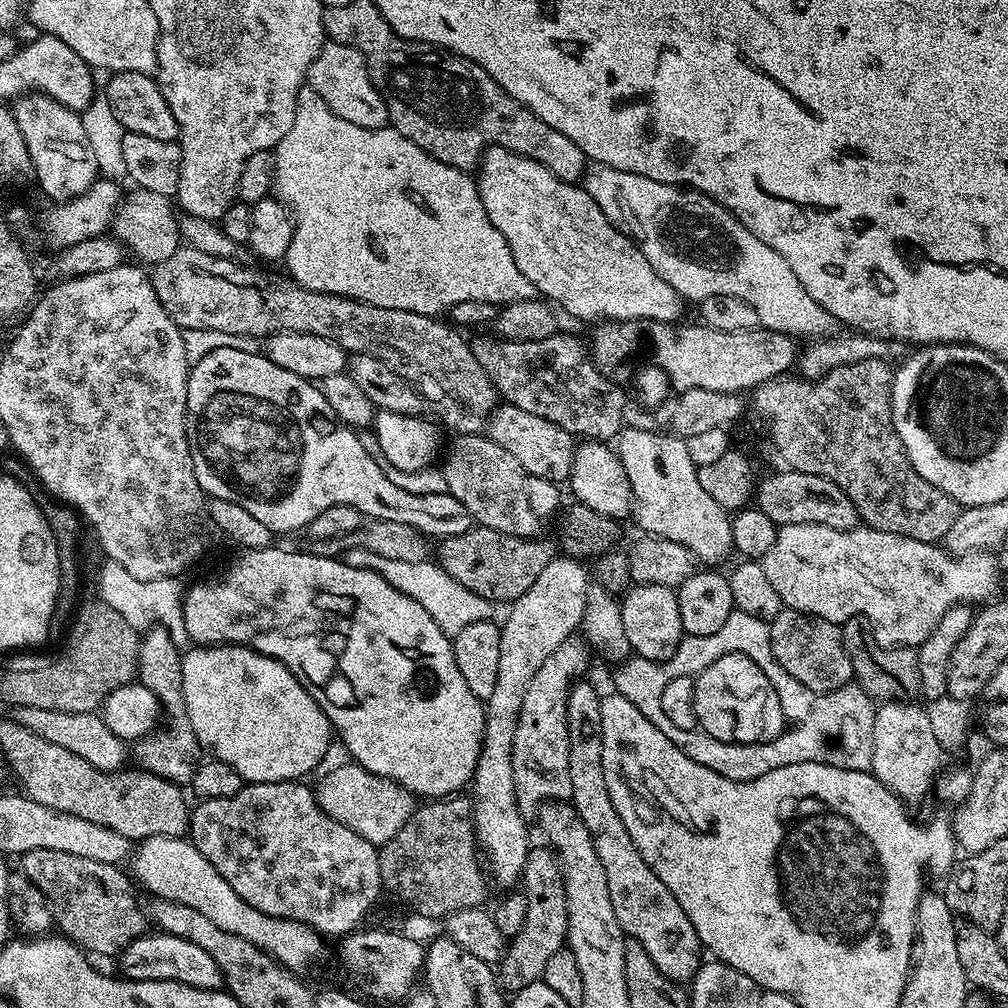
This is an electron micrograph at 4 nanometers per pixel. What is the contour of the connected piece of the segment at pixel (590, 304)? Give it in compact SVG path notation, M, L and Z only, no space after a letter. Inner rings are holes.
M495 146L489 148L484 153L478 165L479 172L480 176L477 175L475 177L476 189L480 192L482 206L486 210L489 222L498 230L498 234L502 234L502 238L506 238L506 242L510 246L510 254L514 258L518 270L522 274L526 274L528 281L535 286L537 293L543 299L551 302L553 305L559 306L561 309L564 307L570 315L577 316L580 320L592 320L591 322L607 322L609 320L667 320L669 322L676 322L681 319L681 296L660 277L654 270L654 266L650 266L650 262L646 262L646 254L642 254L640 247L626 234L618 231L606 218L606 214L602 214L598 202L594 202L594 198L590 198L588 191L579 183L558 178L546 166L542 166L525 156L520 156L516 152L511 152L508 148L497 148Z

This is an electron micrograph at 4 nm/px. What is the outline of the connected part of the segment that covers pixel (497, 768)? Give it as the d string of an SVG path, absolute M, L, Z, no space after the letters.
M563 554L557 555L555 558L549 559L546 570L539 574L535 579L534 584L530 586L528 590L516 600L511 601L510 607L512 608L508 612L508 617L502 620L500 624L500 649L498 650L498 679L496 685L494 685L494 694L490 694L490 698L486 701L486 707L484 709L484 737L482 738L482 746L480 747L480 753L478 754L478 762L476 763L476 772L472 775L470 781L470 792L474 797L472 800L472 821L476 827L476 842L482 849L483 859L486 861L487 871L490 873L491 879L496 880L504 887L504 890L511 889L512 884L521 879L524 874L524 867L528 861L528 854L530 851L530 843L528 844L528 824L529 821L520 812L518 806L518 798L516 797L516 783L514 782L514 736L515 731L518 730L518 718L520 717L520 711L522 710L522 698L526 698L526 690L530 690L530 686L534 682L534 674L538 674L538 670L546 662L546 658L550 658L550 654L554 654L554 650L558 650L558 646L562 646L564 640L569 639L573 635L572 632L581 627L584 623L584 611L586 610L586 602L588 601L588 593L590 591L590 585L588 585L588 576L590 580L590 572L583 568L585 566L579 559L573 559L570 556Z

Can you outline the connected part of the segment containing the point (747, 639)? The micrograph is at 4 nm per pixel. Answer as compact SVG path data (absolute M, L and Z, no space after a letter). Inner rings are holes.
M733 610L730 618L726 618L726 623L715 634L685 635L680 642L680 651L672 655L671 660L652 662L646 666L646 661L641 656L633 655L621 664L624 665L616 674L615 691L634 702L634 706L638 706L638 710L642 710L642 714L646 714L646 718L654 722L654 726L658 726L658 730L662 730L662 734L666 734L670 742L679 746L686 758L694 758L694 762L726 778L753 780L762 778L762 774L770 774L770 770L778 770L782 766L798 762L822 762L859 772L869 771L872 767L872 739L876 713L872 697L866 695L855 682L833 692L822 693L802 686L802 682L786 674L786 670L782 670L782 666L772 656L769 621L754 618L754 614ZM735 652L746 655L761 667L781 699L784 718L790 727L772 740L756 744L719 741L718 738L711 737L695 727L683 728L682 725L675 724L664 709L664 691L671 680L676 680L679 676L695 678L716 659Z

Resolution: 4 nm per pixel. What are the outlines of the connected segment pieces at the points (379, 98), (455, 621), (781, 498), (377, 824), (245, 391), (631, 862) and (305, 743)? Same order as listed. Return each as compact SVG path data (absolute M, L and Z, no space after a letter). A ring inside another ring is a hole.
M325 42L318 58L308 67L306 77L307 87L313 88L330 106L338 118L346 118L346 122L354 122L354 126L363 128L383 128L389 123L388 107L384 96L376 89L376 83L372 81L372 75L368 69L368 63L350 46Z
M372 556L370 564L375 571L386 578L386 582L390 582L390 586L394 586L394 590L402 590L402 594L414 598L418 606L423 606L426 614L430 614L430 618L438 622L442 634L450 638L462 634L462 630L470 626L470 622L493 619L493 601L479 597L473 590L468 590L461 583L456 582L439 563L394 562L381 556Z
M772 472L761 479L754 489L754 504L777 526L782 524L817 524L834 530L850 530L861 523L854 502L846 498L844 491L834 482L818 474L805 472Z
M349 762L321 775L321 780L314 784L316 801L334 822L342 822L354 834L366 838L366 842L383 846L398 834L418 807L415 796L408 788L402 787L390 778L382 778L361 764Z
M228 348L216 349L206 354L197 364L191 365L188 373L188 445L192 451L192 461L196 467L196 476L200 479L200 487L204 489L205 493L215 493L215 488L222 487L227 482L228 476L233 476L248 491L248 497L243 497L242 500L244 508L254 518L258 518L258 521L268 527L273 534L296 532L299 528L300 530L307 529L312 520L318 518L318 514L322 514L330 506L338 506L339 504L354 506L365 517L373 520L406 522L406 526L414 526L422 535L429 538L435 538L436 536L439 541L446 539L448 536L460 535L463 532L472 530L474 527L470 510L447 490L420 493L403 492L403 486L395 484L387 476L389 473L382 467L381 461L375 455L372 457L368 453L370 451L369 445L363 444L359 435L349 428L347 424L337 420L330 402L326 402L326 398L313 381L302 378L298 374L290 374L290 370L282 370L282 366L278 366L273 360L268 359L267 356L259 351L247 352L246 350Z
M577 682L573 684L572 691L568 694L568 729L570 730L570 786L572 794L570 803L576 810L577 816L590 830L594 848L598 850L598 858L602 858L602 868L606 870L606 878L610 886L610 903L614 905L614 914L618 918L620 928L625 937L642 942L642 950L650 954L654 966L666 974L666 978L677 982L690 982L696 976L702 963L702 945L690 918L686 918L686 910L678 906L678 898L670 894L670 890L650 870L646 858L638 854L638 846L630 838L626 826L622 826L622 818L618 818L618 810L614 810L614 802L610 802L610 790L606 790L606 774L602 774L602 742L600 741L600 723L602 722L601 693L596 693L592 684Z
M221 644L219 646L192 646L183 653L180 665L182 666L182 694L184 695L184 715L187 727L192 729L198 738L201 749L211 754L215 759L226 762L231 766L241 781L250 784L262 782L282 782L283 780L299 781L307 772L319 769L324 762L326 750L334 742L334 729L332 723L326 718L326 714L318 706L318 702L310 695L307 688L301 684L300 679L289 670L282 662L278 662L273 656L263 656L261 652L255 652L253 648L245 648L242 644Z

